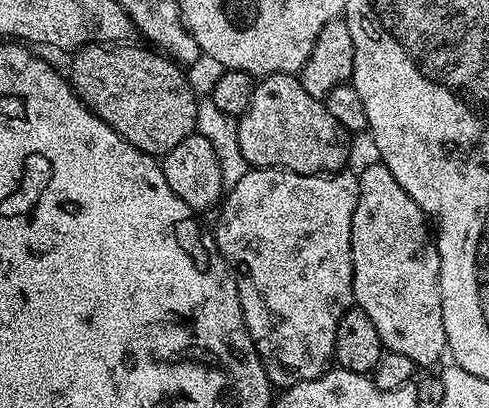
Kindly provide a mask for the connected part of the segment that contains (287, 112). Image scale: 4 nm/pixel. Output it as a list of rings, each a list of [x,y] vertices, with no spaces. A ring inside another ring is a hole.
[[[297,74],[293,75],[267,75],[257,80],[254,92],[252,93],[252,101],[248,105],[248,109],[237,120],[238,124],[238,140],[240,141],[240,153],[244,153],[247,164],[251,168],[256,167],[284,167],[288,171],[295,171],[301,175],[321,175],[323,173],[333,173],[343,170],[347,166],[346,158],[350,155],[350,143],[348,140],[348,132],[336,121],[336,117],[332,117],[332,113],[328,113],[325,102],[323,100],[312,97],[312,93],[308,93],[304,89],[301,78]]]

